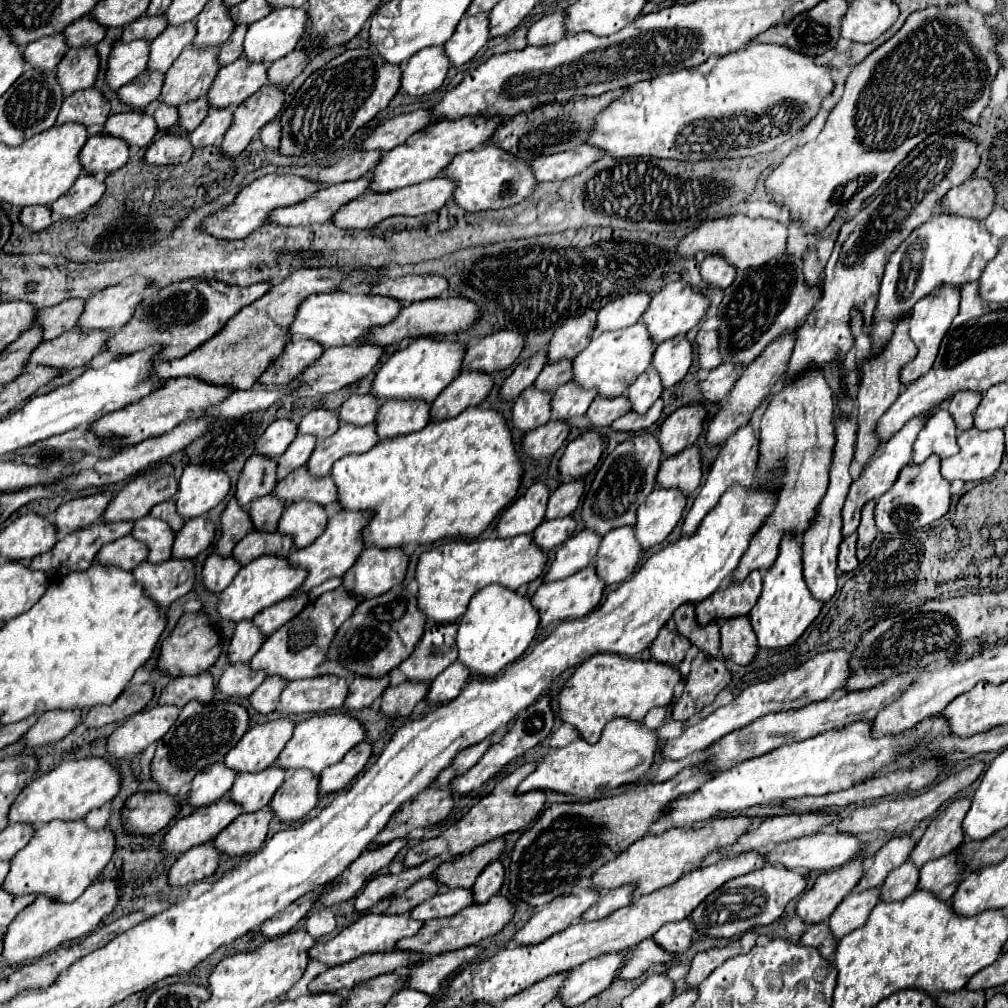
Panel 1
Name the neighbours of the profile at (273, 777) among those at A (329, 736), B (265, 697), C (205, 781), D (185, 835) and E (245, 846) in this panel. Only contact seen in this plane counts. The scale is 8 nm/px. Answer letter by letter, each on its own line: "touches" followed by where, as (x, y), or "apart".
A: touches (281, 767)
B: apart
C: touches (233, 783)
D: touches (236, 802)
E: touches (255, 810)

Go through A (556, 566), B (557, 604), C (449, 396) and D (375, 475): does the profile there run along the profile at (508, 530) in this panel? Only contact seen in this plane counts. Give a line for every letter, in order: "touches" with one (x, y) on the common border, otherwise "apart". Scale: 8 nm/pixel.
A: apart
B: apart
C: apart
D: touches (509, 505)

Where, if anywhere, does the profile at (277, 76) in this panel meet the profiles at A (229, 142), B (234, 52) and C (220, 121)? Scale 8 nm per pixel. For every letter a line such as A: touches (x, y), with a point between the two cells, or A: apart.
A: touches (277, 84)
B: apart
C: apart

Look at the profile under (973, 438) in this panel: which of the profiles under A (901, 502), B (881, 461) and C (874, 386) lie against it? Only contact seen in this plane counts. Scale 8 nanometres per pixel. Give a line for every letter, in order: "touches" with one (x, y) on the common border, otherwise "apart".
A: touches (941, 473)
B: apart
C: apart

